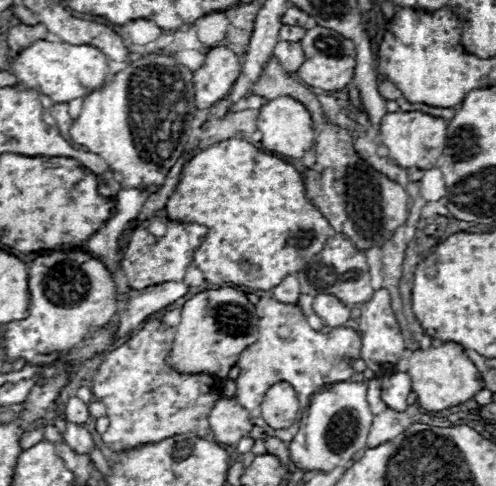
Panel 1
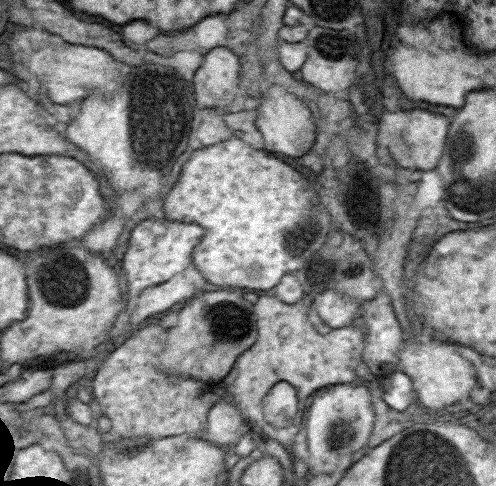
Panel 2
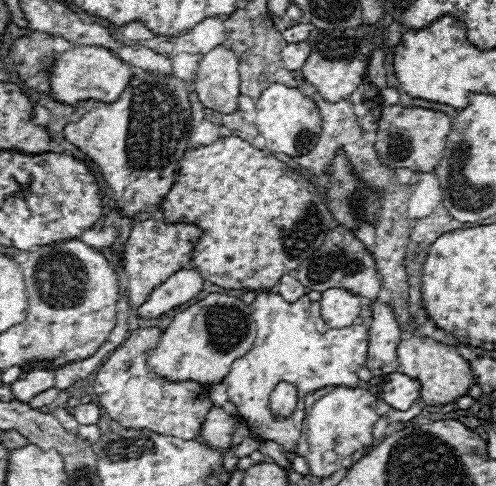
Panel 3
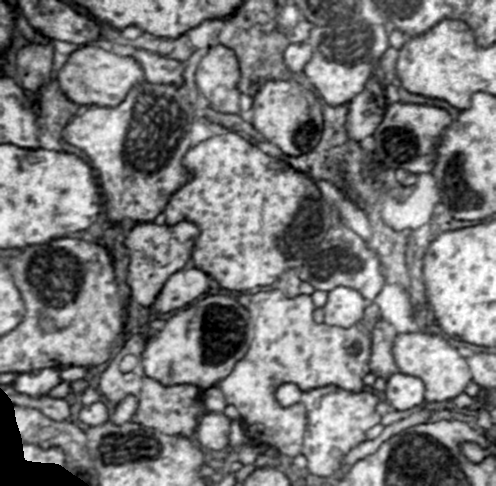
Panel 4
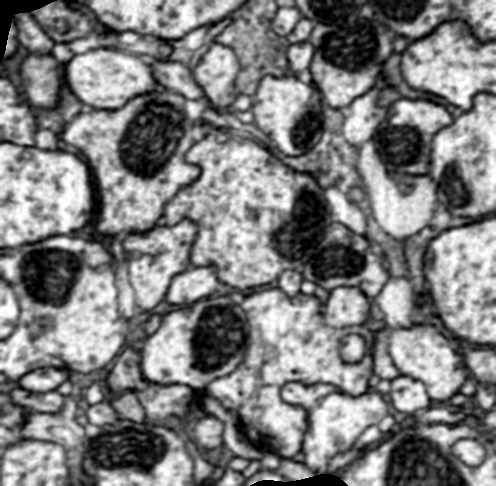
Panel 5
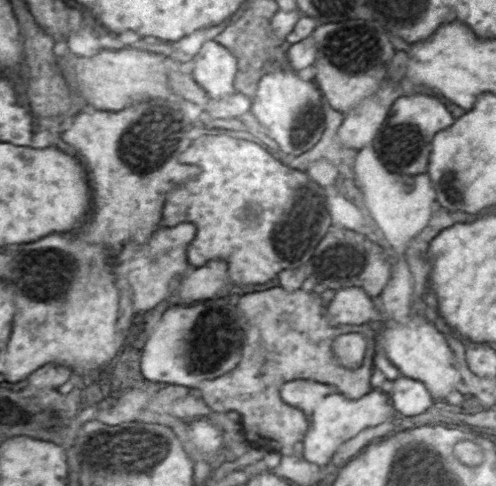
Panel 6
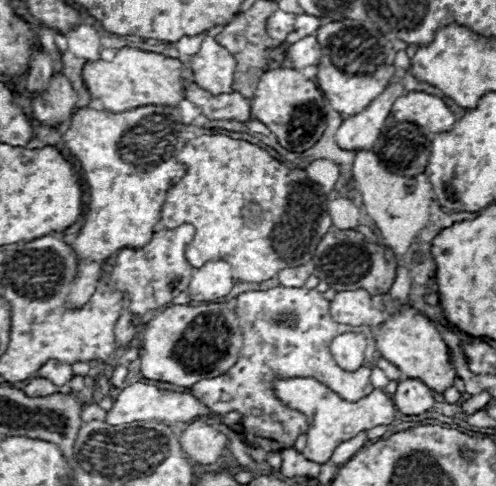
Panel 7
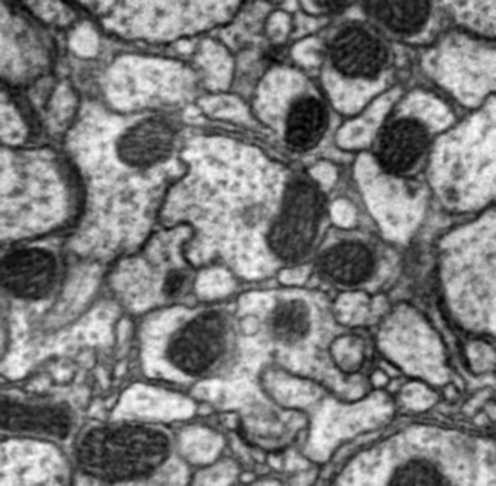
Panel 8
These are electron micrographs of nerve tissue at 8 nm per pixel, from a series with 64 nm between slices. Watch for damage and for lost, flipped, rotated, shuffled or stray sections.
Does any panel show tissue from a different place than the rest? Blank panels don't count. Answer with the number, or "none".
none

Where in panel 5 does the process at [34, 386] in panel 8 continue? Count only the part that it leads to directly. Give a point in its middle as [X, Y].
[45, 402]

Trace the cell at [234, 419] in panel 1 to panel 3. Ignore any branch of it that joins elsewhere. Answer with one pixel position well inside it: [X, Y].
[217, 430]

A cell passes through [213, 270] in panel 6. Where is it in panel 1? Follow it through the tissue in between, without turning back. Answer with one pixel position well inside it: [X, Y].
[139, 304]

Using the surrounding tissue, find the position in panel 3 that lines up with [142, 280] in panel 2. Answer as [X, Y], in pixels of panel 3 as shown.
[142, 280]

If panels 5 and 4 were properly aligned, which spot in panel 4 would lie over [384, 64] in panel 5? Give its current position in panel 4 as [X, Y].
[384, 64]

